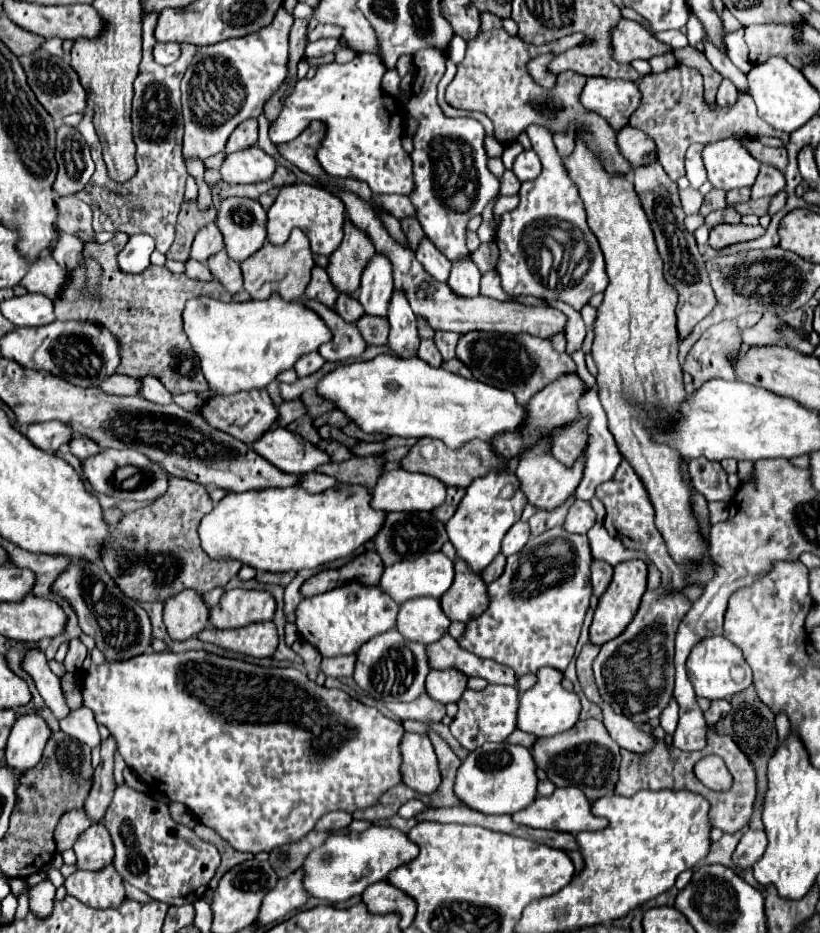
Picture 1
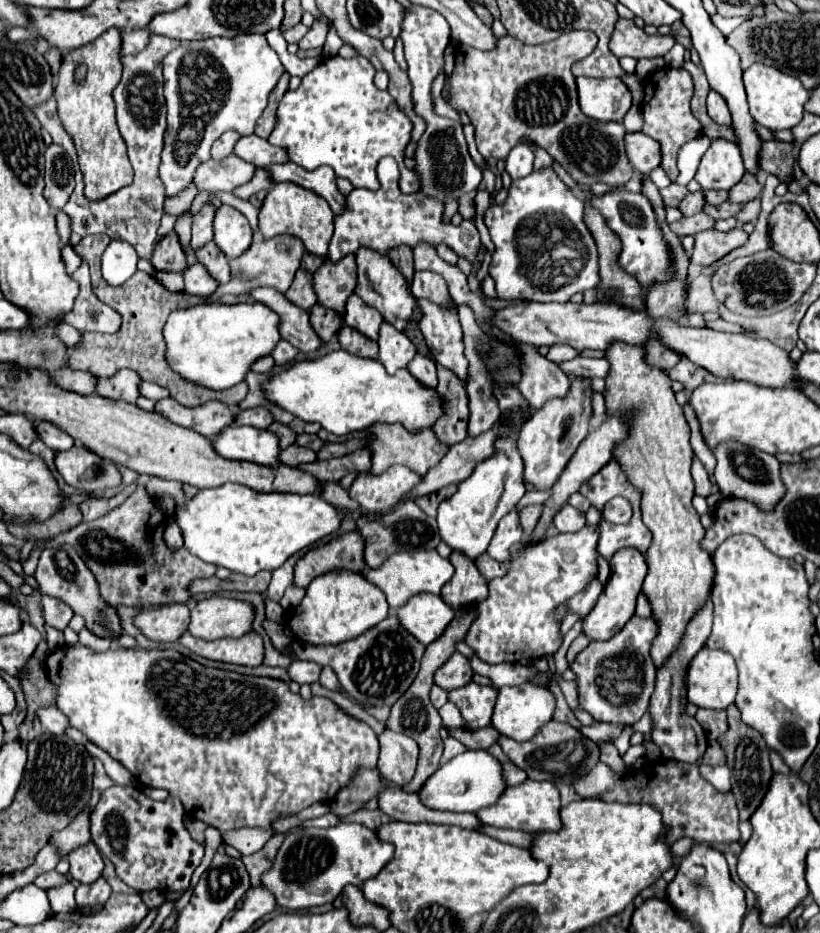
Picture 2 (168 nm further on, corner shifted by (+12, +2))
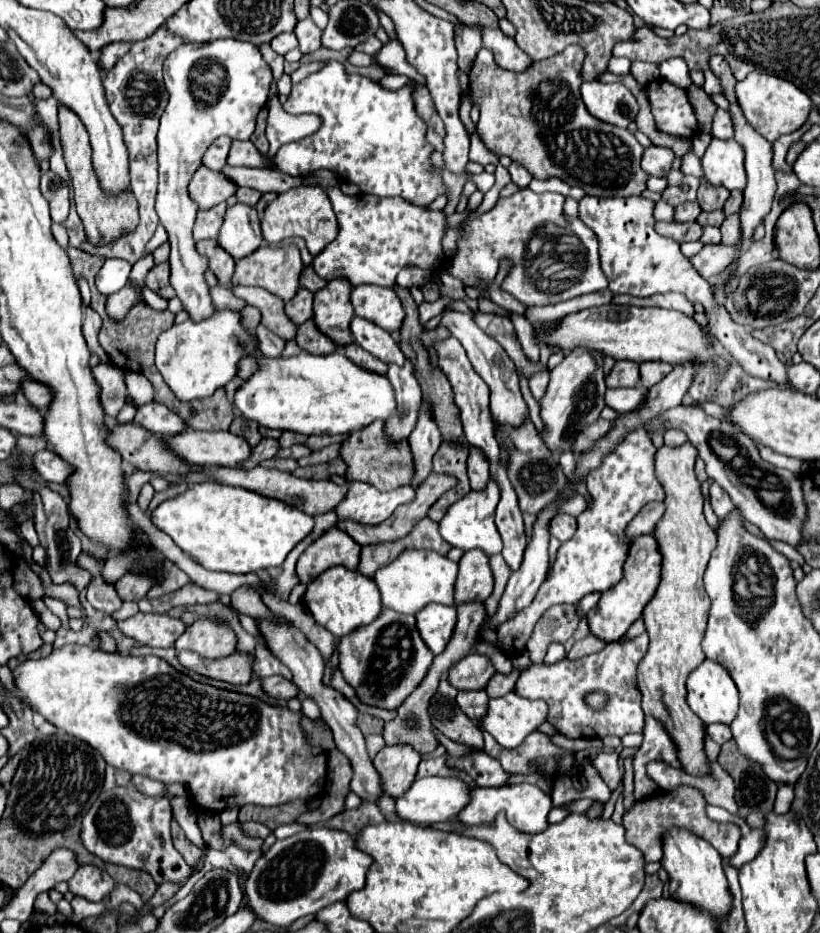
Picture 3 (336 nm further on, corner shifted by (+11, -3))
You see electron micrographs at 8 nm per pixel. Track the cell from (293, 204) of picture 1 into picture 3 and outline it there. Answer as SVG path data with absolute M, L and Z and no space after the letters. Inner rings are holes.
M299 185L299 187L293 187L289 191L281 193L273 203L269 203L269 207L265 209L263 219L261 219L261 229L263 229L263 237L269 245L275 245L289 237L305 239L307 249L315 257L337 237L339 225L337 225L337 217L333 213L333 207L331 207L331 201L329 201L325 189L319 189L319 185L315 185L315 187Z

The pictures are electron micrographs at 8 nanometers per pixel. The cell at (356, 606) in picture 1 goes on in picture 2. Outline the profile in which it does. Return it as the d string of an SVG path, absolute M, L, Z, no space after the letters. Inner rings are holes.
M334 570L318 576L306 588L304 600L294 610L300 622L294 624L292 616L288 624L296 640L306 642L310 646L324 646L324 644L340 644L364 634L368 628L380 624L388 616L388 612L390 608L380 588L370 584L362 574L348 570Z

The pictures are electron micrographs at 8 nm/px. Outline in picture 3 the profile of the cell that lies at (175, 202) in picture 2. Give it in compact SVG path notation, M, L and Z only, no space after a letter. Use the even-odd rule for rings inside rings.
M159 225L159 227L157 227L157 231L155 231L155 235L149 239L149 245L145 247L143 257L145 257L145 255L149 255L151 251L155 251L155 249L157 249L159 245L163 245L165 241L167 241L167 231L165 231L165 229Z

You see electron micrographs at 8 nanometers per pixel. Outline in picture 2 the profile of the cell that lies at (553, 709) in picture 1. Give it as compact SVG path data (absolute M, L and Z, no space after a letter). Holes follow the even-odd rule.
M522 684L522 686L514 686L514 688L500 688L494 716L492 716L492 726L502 736L524 742L524 740L530 740L532 736L536 736L536 732L540 732L540 728L554 718L554 710L556 710L556 698L548 688L532 686L532 684Z

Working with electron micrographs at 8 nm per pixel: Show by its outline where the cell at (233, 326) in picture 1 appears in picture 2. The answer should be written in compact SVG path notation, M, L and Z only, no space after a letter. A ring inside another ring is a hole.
M250 300L234 306L210 302L178 308L164 326L164 340L174 372L200 386L226 390L242 382L258 358L272 354L282 336L278 316L266 304Z

